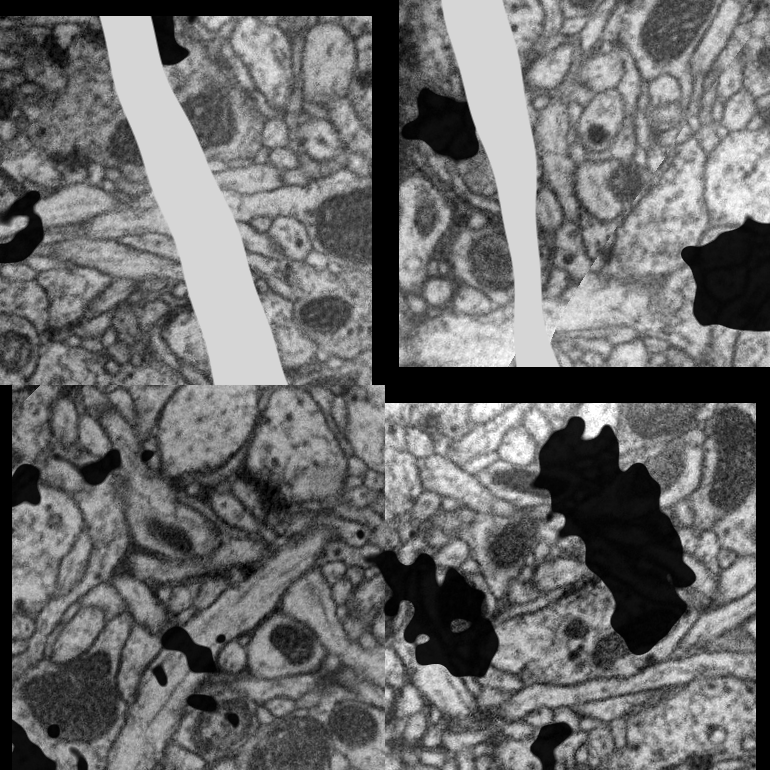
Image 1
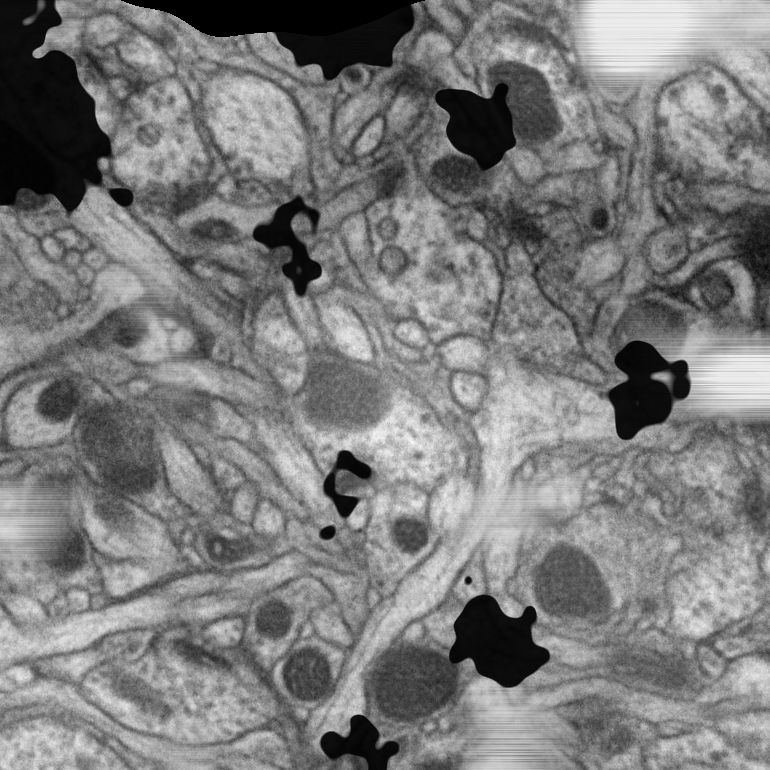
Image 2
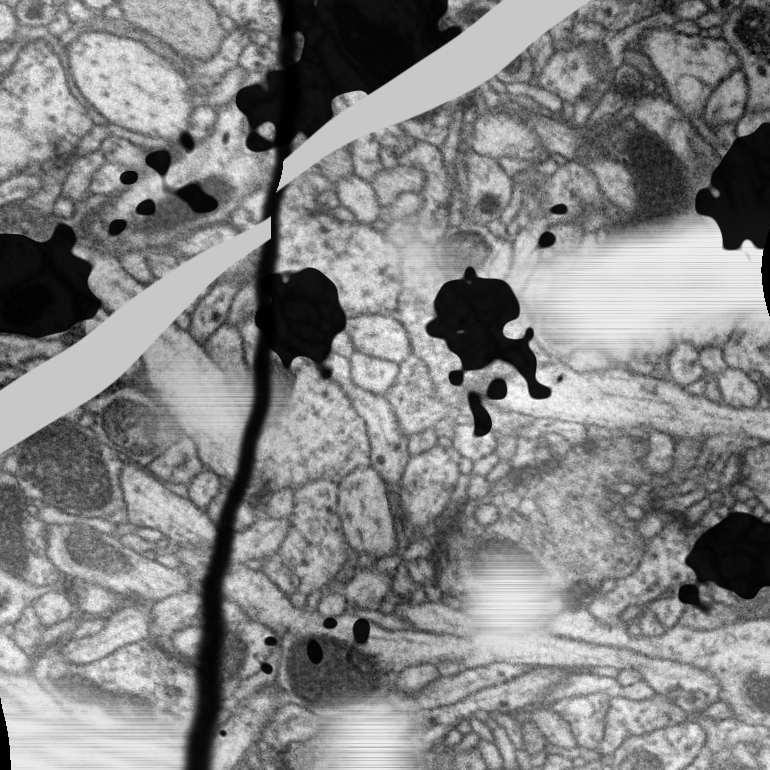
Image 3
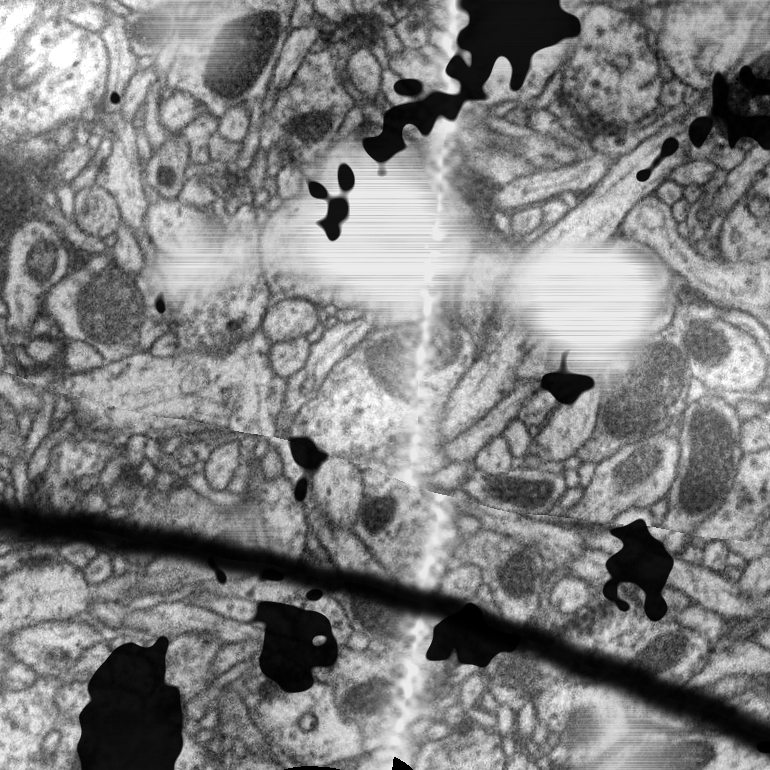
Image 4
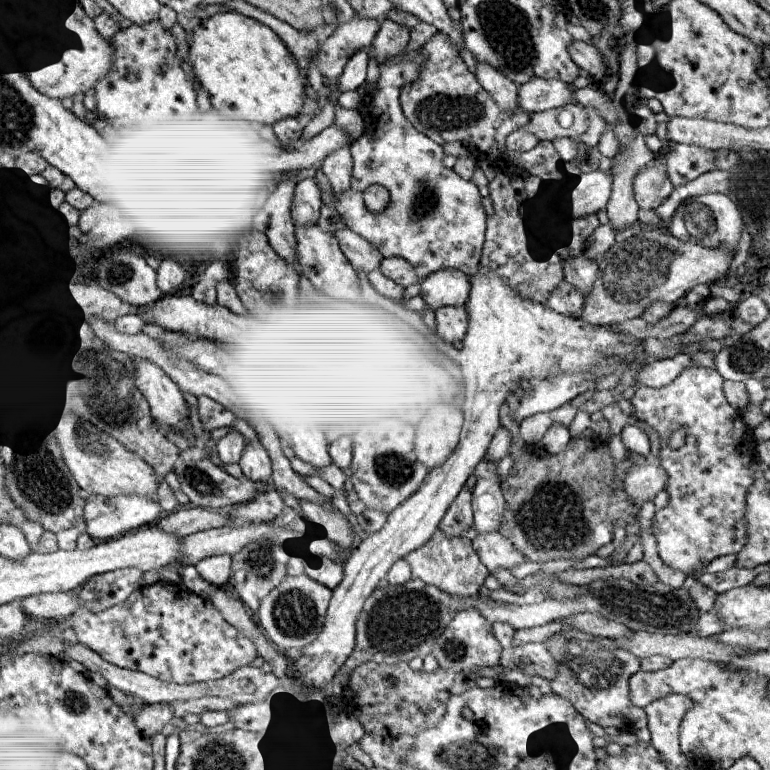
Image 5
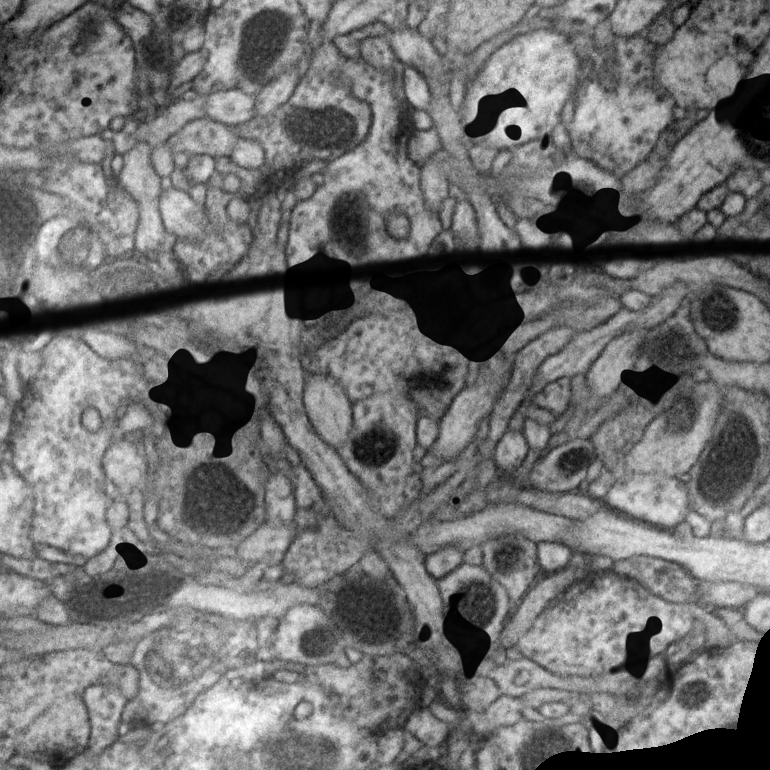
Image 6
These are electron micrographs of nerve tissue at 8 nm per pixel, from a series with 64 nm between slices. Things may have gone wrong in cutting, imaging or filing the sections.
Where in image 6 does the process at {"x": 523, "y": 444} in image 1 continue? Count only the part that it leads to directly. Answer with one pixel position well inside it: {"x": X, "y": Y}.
{"x": 512, "y": 449}

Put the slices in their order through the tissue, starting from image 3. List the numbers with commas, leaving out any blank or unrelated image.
3, 1, 4, 2, 5, 6

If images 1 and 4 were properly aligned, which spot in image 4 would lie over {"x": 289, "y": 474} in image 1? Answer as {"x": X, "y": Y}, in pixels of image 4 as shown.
{"x": 609, "y": 94}

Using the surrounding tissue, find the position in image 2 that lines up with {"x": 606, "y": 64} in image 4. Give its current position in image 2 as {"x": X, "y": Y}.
{"x": 163, "y": 136}

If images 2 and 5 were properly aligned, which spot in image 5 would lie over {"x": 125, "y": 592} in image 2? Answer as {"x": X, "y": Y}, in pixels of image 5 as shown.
{"x": 112, "y": 531}

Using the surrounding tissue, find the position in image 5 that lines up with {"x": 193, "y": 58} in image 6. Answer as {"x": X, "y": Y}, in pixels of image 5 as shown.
{"x": 577, "y": 46}

